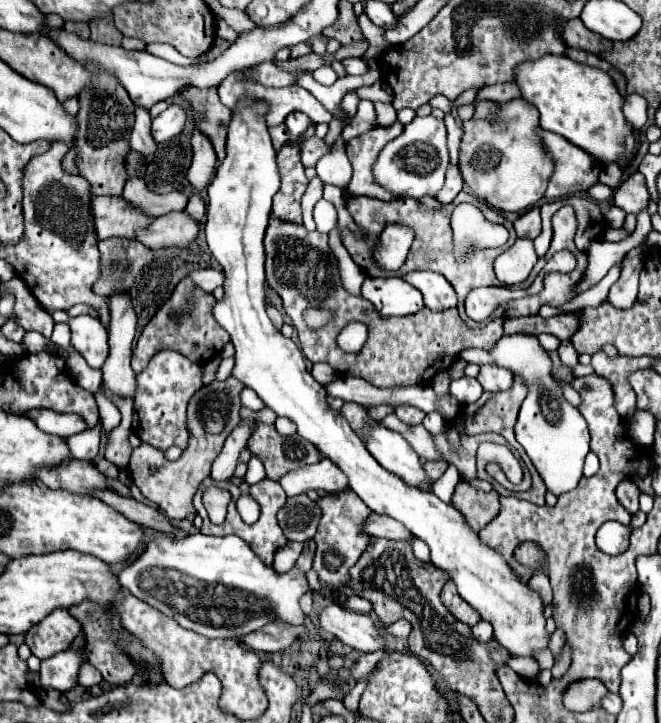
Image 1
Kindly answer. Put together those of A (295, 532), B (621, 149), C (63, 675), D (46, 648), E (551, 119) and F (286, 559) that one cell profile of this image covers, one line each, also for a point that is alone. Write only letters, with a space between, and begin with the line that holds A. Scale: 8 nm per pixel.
A
B E
C
D
F

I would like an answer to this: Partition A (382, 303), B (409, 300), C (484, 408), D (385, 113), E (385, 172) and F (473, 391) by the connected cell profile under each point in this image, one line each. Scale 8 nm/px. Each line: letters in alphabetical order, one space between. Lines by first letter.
A B
C
D
E
F

